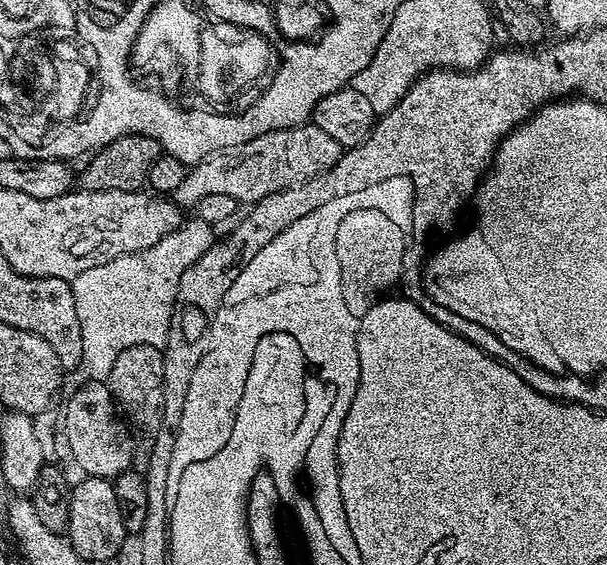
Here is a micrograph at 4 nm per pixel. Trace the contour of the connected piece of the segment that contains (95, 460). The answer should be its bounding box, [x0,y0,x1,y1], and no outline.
[65,380,134,480]

